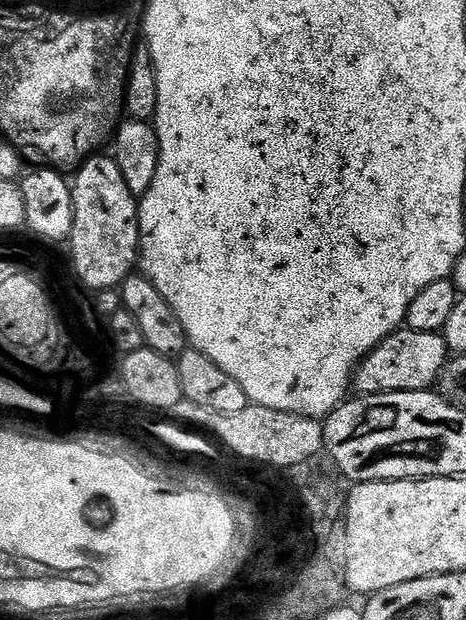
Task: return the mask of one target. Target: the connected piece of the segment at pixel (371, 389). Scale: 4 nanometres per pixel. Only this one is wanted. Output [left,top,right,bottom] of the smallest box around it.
[353,329,449,396]

